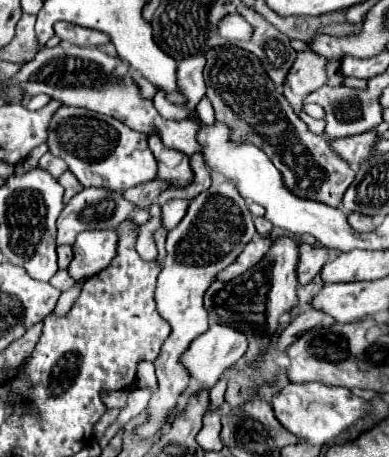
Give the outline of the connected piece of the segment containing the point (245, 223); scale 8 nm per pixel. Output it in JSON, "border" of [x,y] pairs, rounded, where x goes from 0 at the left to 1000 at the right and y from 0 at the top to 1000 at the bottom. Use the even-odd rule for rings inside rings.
{"border":[[[558,394],[537,416],[496,433],[476,477],[434,508],[429,565],[419,569],[419,591],[398,626],[398,665],[409,687],[434,705],[440,735],[424,744],[404,788],[393,792],[409,849],[383,875],[383,923],[352,937],[357,954],[378,958],[383,950],[414,941],[424,906],[434,906],[434,897],[455,884],[465,853],[486,845],[491,827],[486,818],[476,818],[476,805],[460,792],[460,775],[470,775],[476,761],[486,761],[486,753],[537,718],[522,648],[553,613],[553,604],[604,573],[604,565],[620,556],[620,547],[650,521],[650,512],[650,473],[630,438],[589,394]]]}

